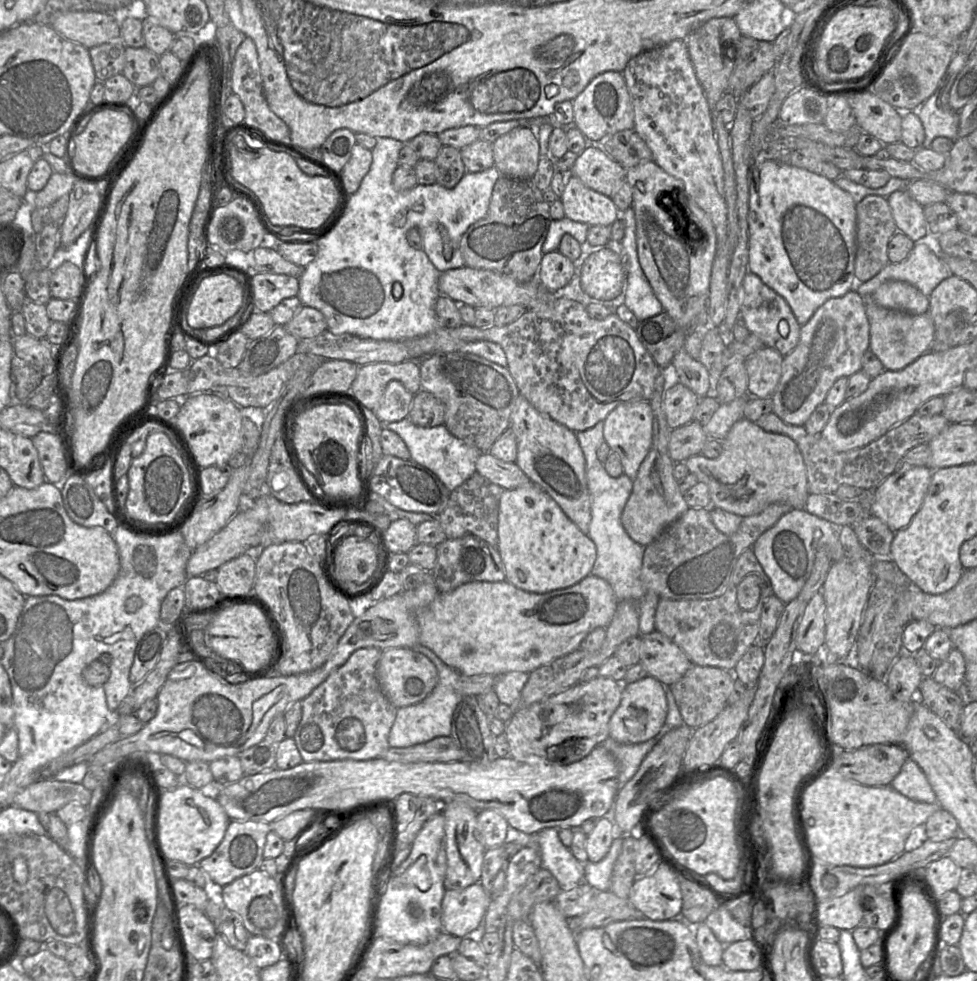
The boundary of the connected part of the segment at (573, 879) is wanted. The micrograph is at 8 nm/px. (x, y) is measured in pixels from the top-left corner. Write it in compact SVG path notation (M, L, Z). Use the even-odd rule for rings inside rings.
M557 828L540 830L537 833L537 848L541 856L541 868L552 873L562 891L584 883L584 864L561 843Z

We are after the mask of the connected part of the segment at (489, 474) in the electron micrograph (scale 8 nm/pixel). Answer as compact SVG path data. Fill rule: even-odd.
M488 452L477 458L475 468L481 476L505 490L535 485L515 462L504 462Z

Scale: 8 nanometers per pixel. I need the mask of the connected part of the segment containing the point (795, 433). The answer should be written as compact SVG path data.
M774 412L763 415L756 423L766 432L789 436L797 444L806 466L810 494L832 494L842 484L863 490L874 490L899 468L902 458L910 449L920 444L928 444L950 424L941 414L932 416L914 414L864 447L837 452L820 434L812 435L804 426L788 424Z

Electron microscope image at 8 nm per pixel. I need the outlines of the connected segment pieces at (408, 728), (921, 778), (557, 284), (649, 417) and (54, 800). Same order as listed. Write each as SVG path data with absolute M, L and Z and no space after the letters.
M421 644L411 649L426 656L434 664L438 682L433 691L421 702L397 709L396 718L388 736L388 744L391 748L406 748L426 743L437 737L450 736L453 712L463 698L456 691L456 684L461 676L456 670L446 665L434 652Z
M911 758L904 762L890 786L907 798L925 803L936 803L936 795L925 774Z
M557 250L543 255L537 281L547 291L556 293L571 281L573 275L573 262Z
M632 401L619 405L606 416L603 423L604 441L611 452L619 456L623 473L634 480L652 445L653 413L649 401Z
M55 779L38 780L17 794L11 806L35 813L55 813L70 802L88 806L92 791L81 783L62 782Z

